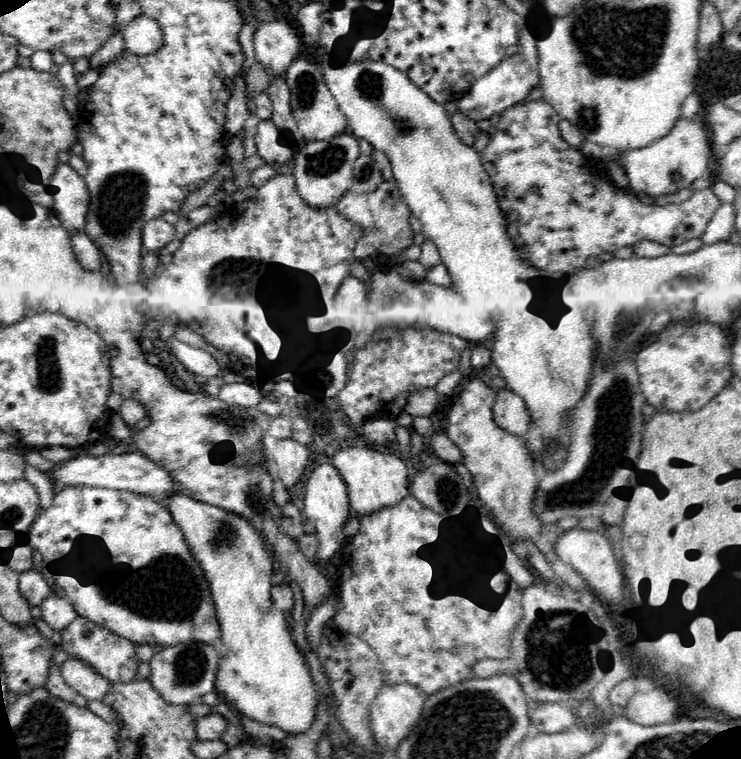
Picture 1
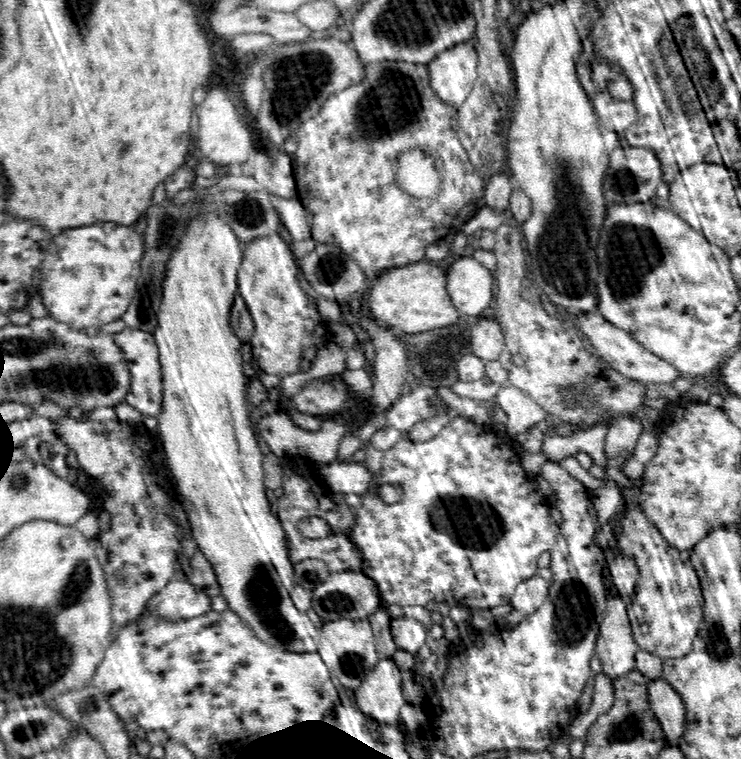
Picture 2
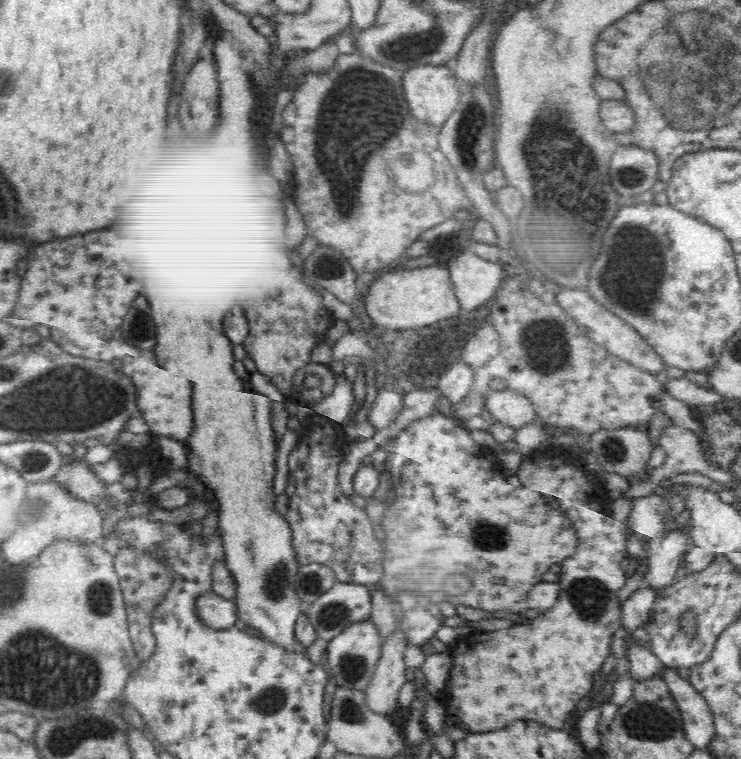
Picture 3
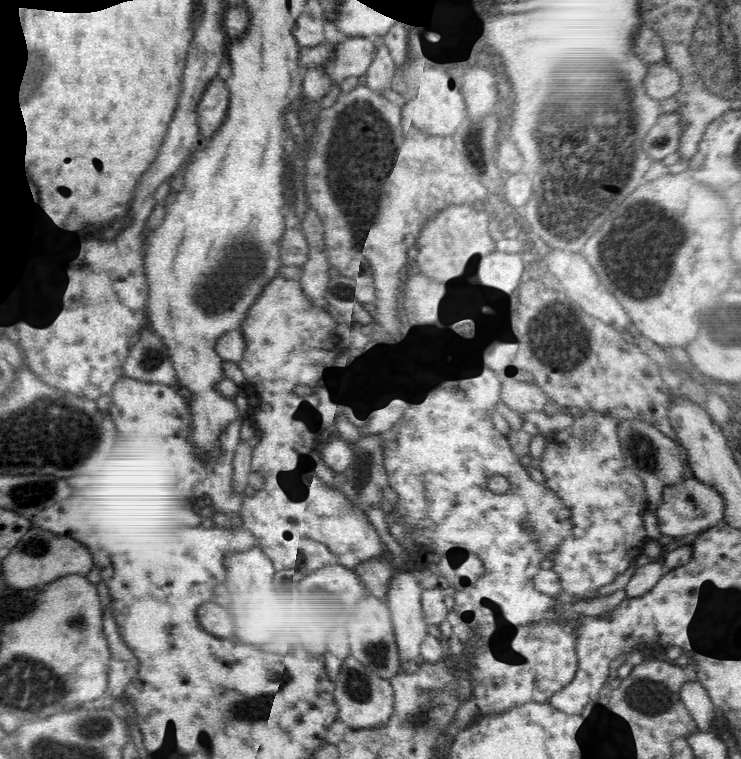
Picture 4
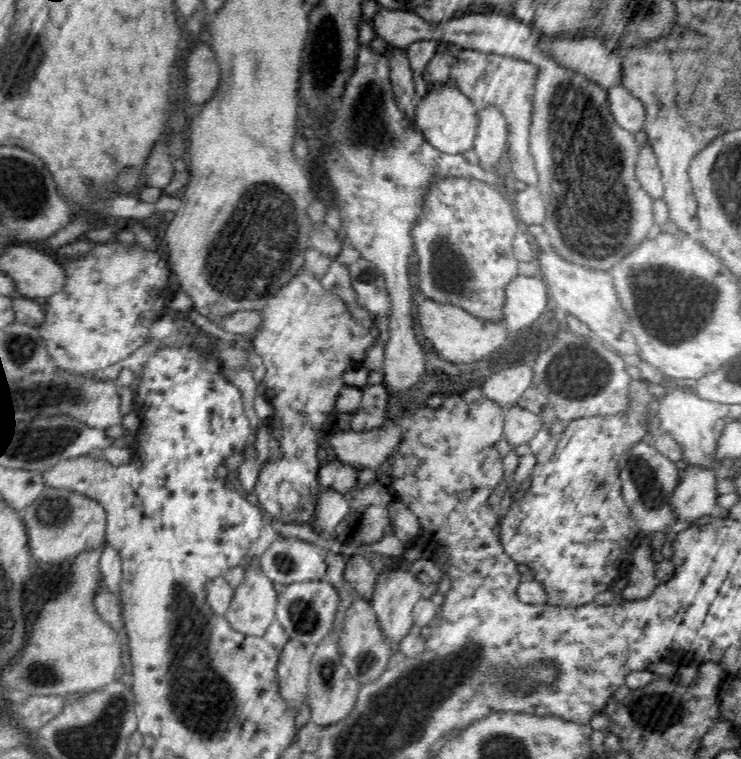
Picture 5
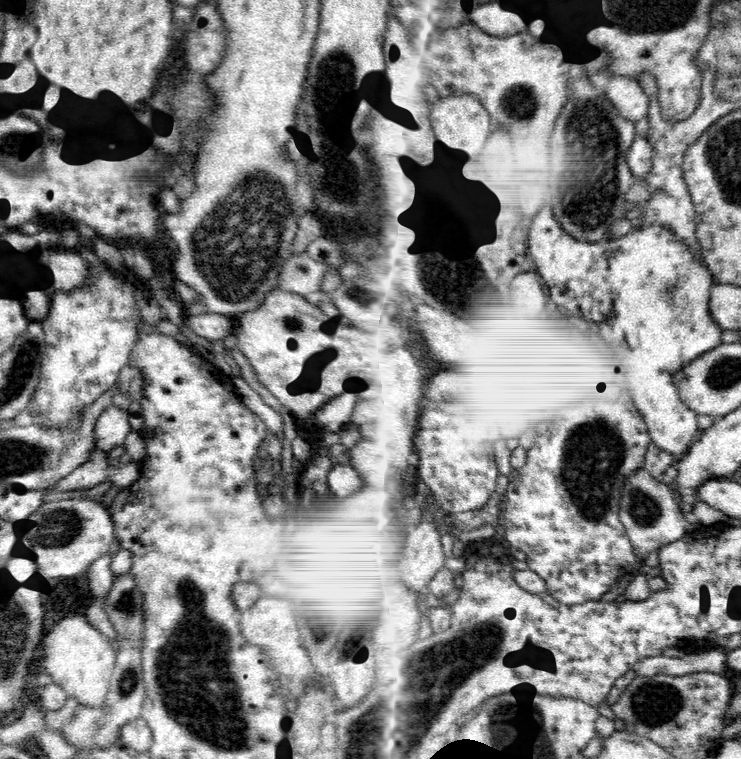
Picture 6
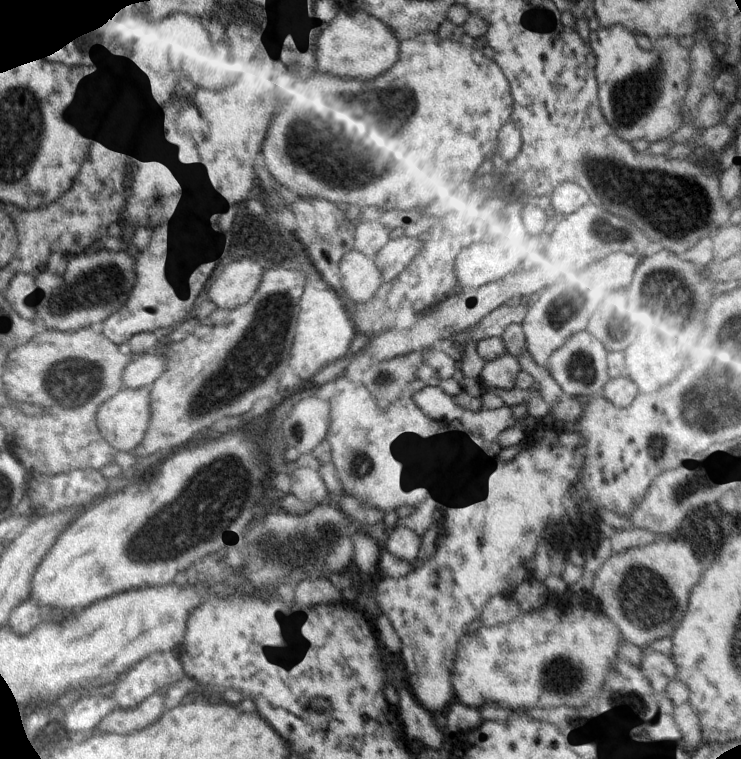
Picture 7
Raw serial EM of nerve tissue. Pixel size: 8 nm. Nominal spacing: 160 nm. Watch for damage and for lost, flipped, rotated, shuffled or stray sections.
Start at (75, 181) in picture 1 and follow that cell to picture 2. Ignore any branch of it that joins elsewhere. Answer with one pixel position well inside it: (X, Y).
(615, 647)

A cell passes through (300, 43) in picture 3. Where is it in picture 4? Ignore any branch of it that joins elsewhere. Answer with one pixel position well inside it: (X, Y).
(353, 57)

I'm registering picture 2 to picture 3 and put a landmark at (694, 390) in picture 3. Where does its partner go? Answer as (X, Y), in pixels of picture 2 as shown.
(689, 393)

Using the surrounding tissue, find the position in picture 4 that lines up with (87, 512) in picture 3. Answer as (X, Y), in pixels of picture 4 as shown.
(78, 541)

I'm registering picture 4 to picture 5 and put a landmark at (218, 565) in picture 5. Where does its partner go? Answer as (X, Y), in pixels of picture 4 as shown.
(221, 589)

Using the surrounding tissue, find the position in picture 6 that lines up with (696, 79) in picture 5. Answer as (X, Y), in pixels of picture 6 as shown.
(705, 67)

